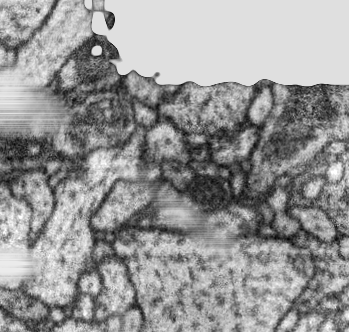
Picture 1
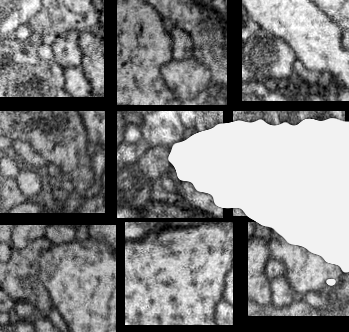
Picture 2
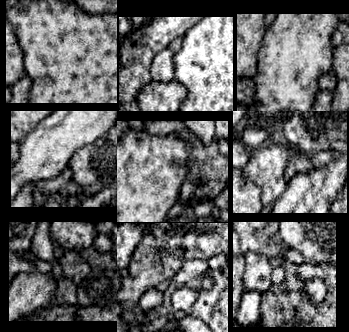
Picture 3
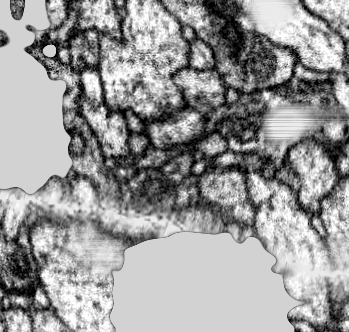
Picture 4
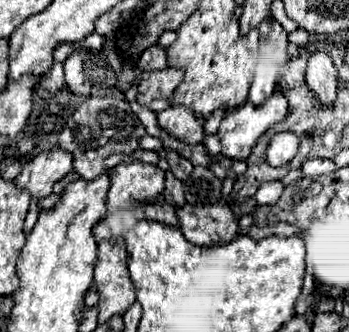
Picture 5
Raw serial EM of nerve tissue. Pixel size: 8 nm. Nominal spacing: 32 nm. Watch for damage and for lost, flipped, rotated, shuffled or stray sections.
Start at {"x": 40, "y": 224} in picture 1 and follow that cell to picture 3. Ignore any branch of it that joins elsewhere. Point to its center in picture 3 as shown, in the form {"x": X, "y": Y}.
{"x": 266, "y": 168}

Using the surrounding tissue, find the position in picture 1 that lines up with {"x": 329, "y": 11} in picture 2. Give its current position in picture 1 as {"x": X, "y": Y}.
{"x": 29, "y": 30}

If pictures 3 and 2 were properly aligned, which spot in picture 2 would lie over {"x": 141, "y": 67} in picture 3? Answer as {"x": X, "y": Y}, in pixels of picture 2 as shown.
{"x": 202, "y": 46}

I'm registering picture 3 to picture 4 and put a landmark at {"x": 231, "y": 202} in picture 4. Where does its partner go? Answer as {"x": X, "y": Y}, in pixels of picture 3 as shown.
{"x": 20, "y": 303}

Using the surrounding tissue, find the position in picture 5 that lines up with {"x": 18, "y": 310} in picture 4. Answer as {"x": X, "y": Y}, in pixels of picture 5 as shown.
{"x": 326, "y": 319}

